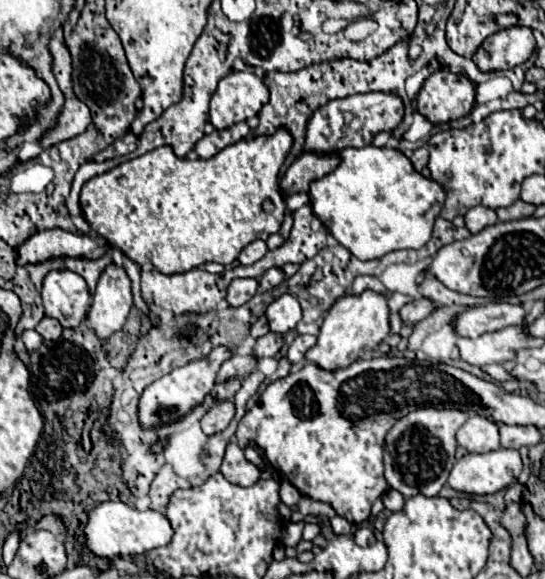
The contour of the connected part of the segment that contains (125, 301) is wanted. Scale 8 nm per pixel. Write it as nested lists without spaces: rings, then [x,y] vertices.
[[[111,264],[99,276],[87,314],[87,326],[93,328],[99,338],[109,338],[113,332],[123,328],[131,306],[131,280],[123,266]]]

